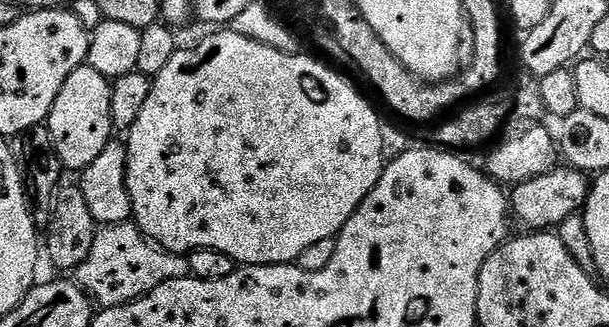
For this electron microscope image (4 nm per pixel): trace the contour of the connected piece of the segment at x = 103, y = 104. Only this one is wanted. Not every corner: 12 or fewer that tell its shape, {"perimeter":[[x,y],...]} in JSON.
{"perimeter":[[89,65],[65,80],[45,123],[81,172],[113,140],[111,82]]}

